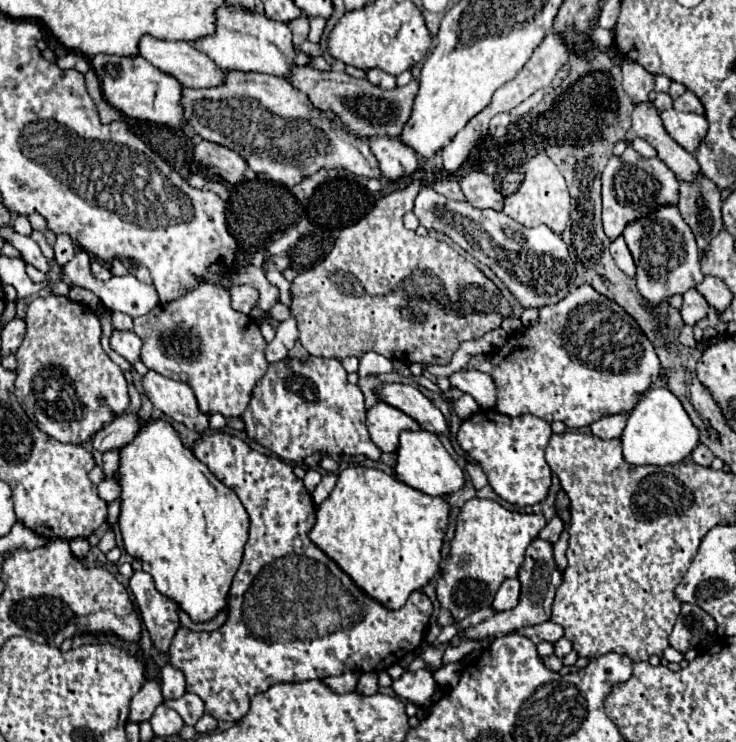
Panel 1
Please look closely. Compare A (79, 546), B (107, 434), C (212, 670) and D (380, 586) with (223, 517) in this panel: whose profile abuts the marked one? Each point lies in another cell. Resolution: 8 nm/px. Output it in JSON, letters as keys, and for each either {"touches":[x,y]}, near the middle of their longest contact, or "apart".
{"A":"apart","B":{"touches":[133,436]},"C":{"touches":[245,511]},"D":"apart"}

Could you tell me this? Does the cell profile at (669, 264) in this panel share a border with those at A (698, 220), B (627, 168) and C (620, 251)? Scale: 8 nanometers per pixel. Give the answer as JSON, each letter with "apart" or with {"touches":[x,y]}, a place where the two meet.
{"A":{"touches":[689,227]},"B":{"touches":[646,215]},"C":{"touches":[630,252]}}

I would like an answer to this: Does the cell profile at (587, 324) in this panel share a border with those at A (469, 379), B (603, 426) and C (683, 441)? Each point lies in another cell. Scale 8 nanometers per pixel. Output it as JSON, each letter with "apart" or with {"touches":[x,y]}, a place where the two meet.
{"A":{"touches":[493,381]},"B":{"touches":[607,415]},"C":{"touches":[639,399]}}

